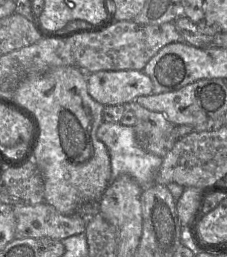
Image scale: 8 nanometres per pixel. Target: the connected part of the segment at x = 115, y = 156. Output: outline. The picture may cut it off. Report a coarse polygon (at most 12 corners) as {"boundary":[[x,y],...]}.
{"boundary":[[103,121],[111,180],[154,184],[161,157],[143,150],[134,126]]}

